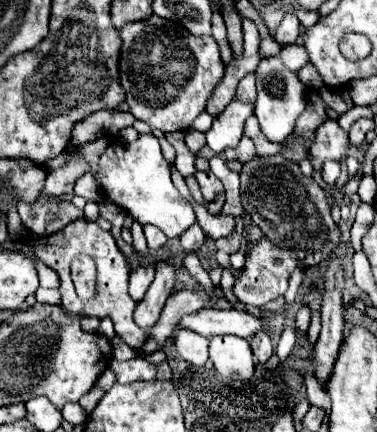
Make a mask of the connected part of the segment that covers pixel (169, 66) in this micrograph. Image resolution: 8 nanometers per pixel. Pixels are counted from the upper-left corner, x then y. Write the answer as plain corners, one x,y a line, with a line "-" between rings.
154,14
148,20
128,22
120,30
120,38
120,82
126,90
130,112
164,134
188,130
190,122
204,112
208,96
224,76
216,40
196,38
180,24
166,24
164,18

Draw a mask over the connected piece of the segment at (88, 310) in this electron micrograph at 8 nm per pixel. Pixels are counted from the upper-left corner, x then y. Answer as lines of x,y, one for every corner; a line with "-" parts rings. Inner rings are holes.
80,218
74,220
72,224
66,224
60,232
54,232
52,236
32,236
28,232
28,228
24,228
22,236
20,234
8,234
10,242
24,242
30,246
30,250
34,252
34,256
38,260
42,260
48,268
52,268
58,278
60,278
60,294
62,294
62,306
72,312
72,314
80,314
80,316
96,316
96,318
110,318
114,322
114,330
116,334
130,346
130,348
140,348
146,340
146,330
138,328
132,312
136,302
130,300
128,296
128,276
130,276
130,264
124,258
124,254
118,250
114,238
110,232
104,232
96,222
88,220
88,218
-
76,254
88,254
98,268
98,278
96,278
96,296
88,302
80,300
74,292
74,284
70,280
70,260

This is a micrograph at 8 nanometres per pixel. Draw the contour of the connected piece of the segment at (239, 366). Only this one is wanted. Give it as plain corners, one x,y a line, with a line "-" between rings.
214,336
210,360
222,378
248,380
254,374
254,356
248,340
238,336

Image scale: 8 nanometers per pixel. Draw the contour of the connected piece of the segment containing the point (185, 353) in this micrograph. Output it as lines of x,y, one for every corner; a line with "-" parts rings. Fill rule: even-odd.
178,328
174,336
178,354
192,366
204,366
204,362
208,360
208,340
210,338
190,332
186,328

